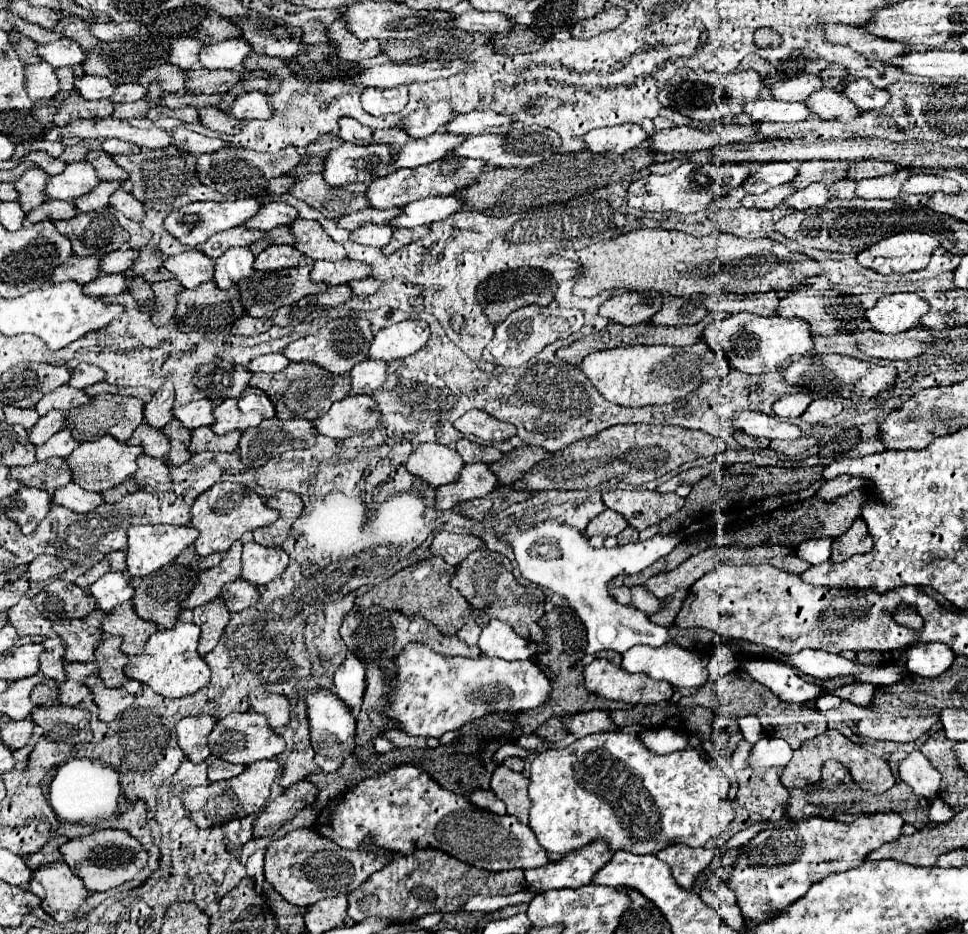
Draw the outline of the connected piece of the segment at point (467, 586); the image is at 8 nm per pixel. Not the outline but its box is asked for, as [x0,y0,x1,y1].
[451,549,545,643]

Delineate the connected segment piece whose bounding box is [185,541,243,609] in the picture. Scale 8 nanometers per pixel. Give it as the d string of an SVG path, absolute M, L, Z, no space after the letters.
M235 541L217 567L207 569L199 575L199 583L195 585L193 593L187 597L185 609L193 609L205 605L207 601L217 599L223 593L225 585L241 579L241 551L243 551L243 543Z

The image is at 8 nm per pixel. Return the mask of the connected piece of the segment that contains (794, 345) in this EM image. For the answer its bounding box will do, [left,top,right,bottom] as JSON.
[703,313,815,375]

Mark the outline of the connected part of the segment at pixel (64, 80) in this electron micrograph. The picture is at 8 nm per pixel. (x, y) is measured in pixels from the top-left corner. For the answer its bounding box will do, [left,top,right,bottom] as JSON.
[57,65,84,91]

